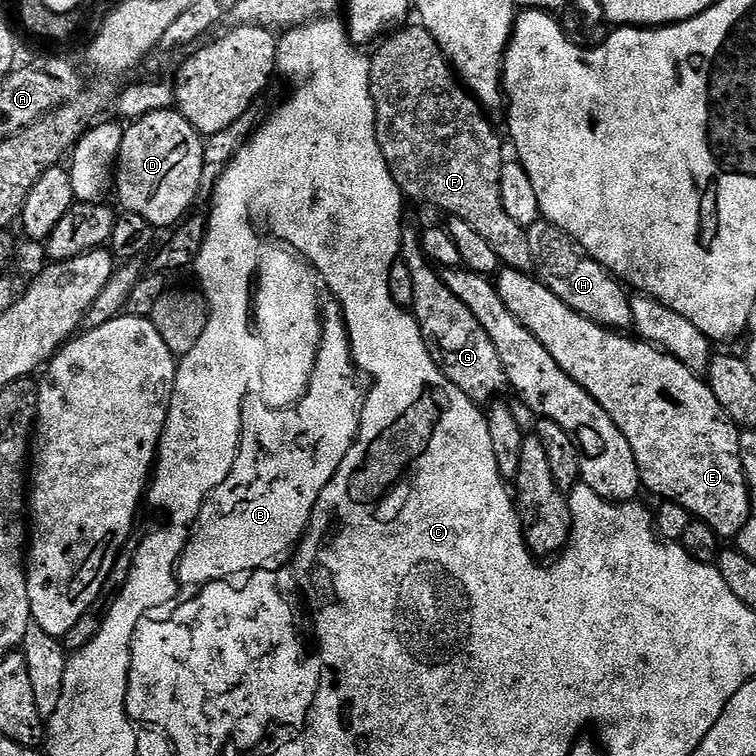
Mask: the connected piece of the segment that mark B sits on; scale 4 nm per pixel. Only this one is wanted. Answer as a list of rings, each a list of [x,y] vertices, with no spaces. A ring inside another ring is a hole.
[[[325,303],[322,308],[320,349],[304,397],[291,408],[274,410],[257,403],[256,408],[246,406],[242,410],[240,449],[232,462],[230,479],[212,500],[208,500],[208,508],[204,508],[200,524],[196,524],[196,540],[192,540],[187,555],[184,555],[179,582],[209,581],[231,572],[241,572],[244,568],[259,569],[270,562],[270,558],[283,552],[291,553],[308,531],[312,511],[322,490],[330,478],[334,478],[338,466],[342,466],[342,458],[346,458],[350,446],[356,441],[356,433],[360,431],[362,388],[360,392],[356,385],[358,369],[352,363],[344,311],[339,303],[331,303]]]

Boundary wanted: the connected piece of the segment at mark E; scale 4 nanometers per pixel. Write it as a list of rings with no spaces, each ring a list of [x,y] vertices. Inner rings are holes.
[[[501,267],[494,277],[496,293],[502,298],[502,306],[550,350],[550,358],[610,414],[614,426],[622,430],[630,450],[634,450],[634,462],[638,462],[640,483],[659,499],[682,506],[697,521],[706,523],[720,538],[735,538],[746,526],[748,516],[754,511],[754,501],[748,496],[748,483],[742,470],[740,457],[740,433],[736,423],[722,410],[718,398],[714,398],[707,379],[690,371],[678,358],[662,352],[652,344],[623,332],[614,332],[582,318],[558,294],[554,294],[535,275],[517,268]]]

